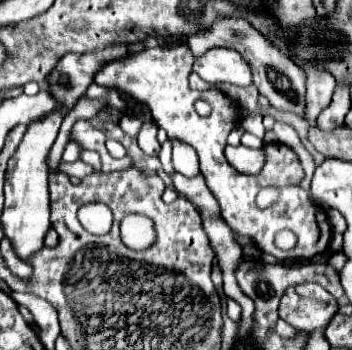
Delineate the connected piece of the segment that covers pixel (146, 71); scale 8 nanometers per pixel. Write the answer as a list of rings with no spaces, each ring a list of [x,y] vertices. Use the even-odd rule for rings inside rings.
[[[174,44],[170,48],[146,48],[138,54],[130,54],[112,62],[106,62],[94,76],[96,84],[116,88],[124,94],[130,94],[138,102],[146,104],[150,108],[150,114],[154,122],[172,134],[172,138],[182,140],[186,144],[192,144],[192,148],[198,152],[200,158],[200,172],[206,178],[208,188],[212,190],[214,198],[220,204],[222,218],[228,222],[228,226],[238,234],[252,238],[258,250],[264,254],[274,256],[276,260],[310,260],[316,254],[322,254],[332,238],[328,216],[312,202],[310,192],[300,188],[300,182],[304,178],[304,168],[296,156],[296,152],[284,144],[272,144],[266,146],[266,166],[262,174],[258,176],[242,176],[238,174],[226,160],[224,148],[226,148],[226,136],[230,134],[230,126],[234,122],[234,114],[238,114],[238,104],[224,94],[222,90],[192,90],[188,84],[188,76],[192,72],[194,56],[188,44]],[[194,100],[204,100],[212,104],[210,116],[200,116],[194,110]],[[276,186],[280,190],[278,200],[270,208],[258,208],[256,206],[256,194],[262,188]],[[282,228],[292,230],[298,236],[298,244],[290,252],[280,252],[274,246],[274,234]]]

